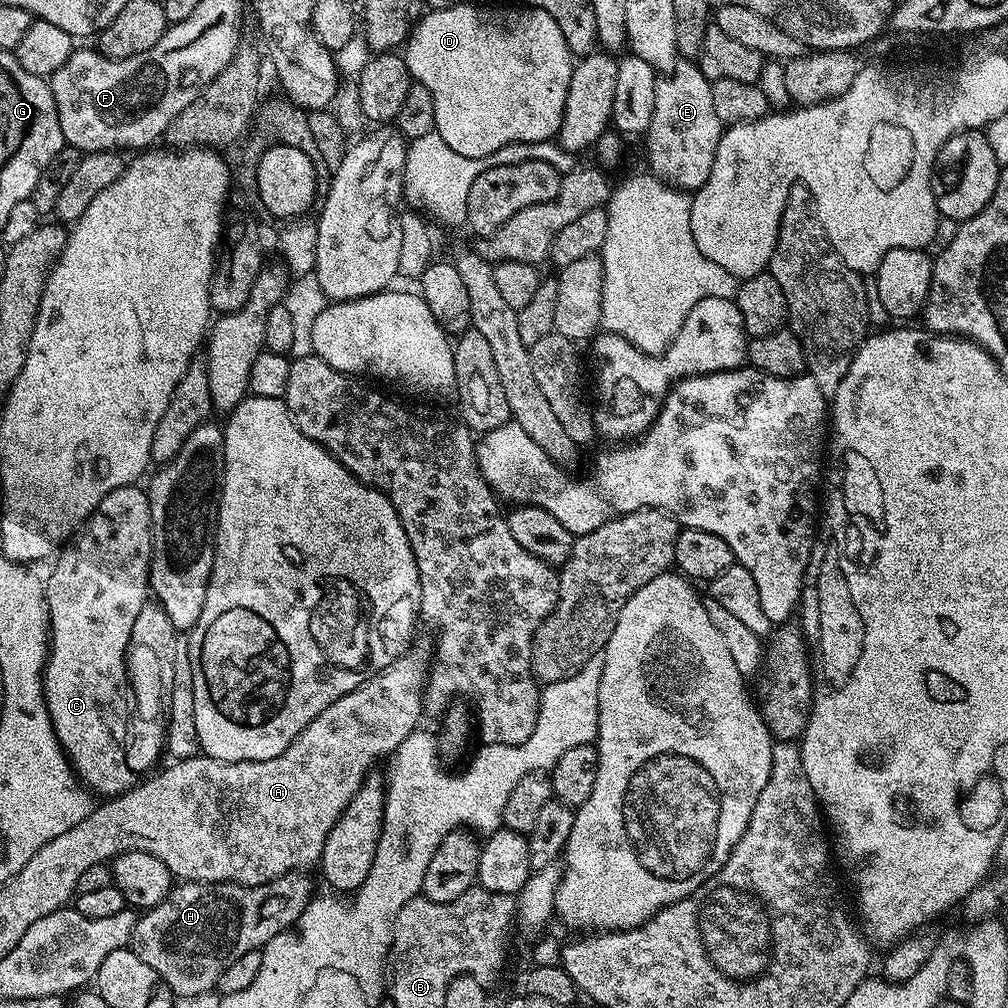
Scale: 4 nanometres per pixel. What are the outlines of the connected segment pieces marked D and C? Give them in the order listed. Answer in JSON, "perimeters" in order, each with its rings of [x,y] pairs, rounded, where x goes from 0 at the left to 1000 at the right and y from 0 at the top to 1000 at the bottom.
{"perimeters":[[[[454,2],[449,8],[425,10],[413,21],[413,26],[403,41],[399,55],[401,61],[405,63],[405,72],[409,74],[410,80],[423,85],[431,97],[431,117],[433,118],[431,130],[438,136],[442,145],[446,145],[446,149],[452,151],[453,155],[474,157],[479,160],[483,155],[488,155],[502,146],[503,143],[536,143],[539,139],[546,138],[547,135],[549,138],[555,132],[569,57],[563,48],[563,39],[560,37],[558,30],[554,30],[554,22],[550,22],[550,18],[546,18],[546,14],[542,14],[542,10],[531,6],[525,6],[525,8],[475,8],[472,4],[460,4],[460,2]]],[[[139,482],[109,486],[109,490],[105,490],[105,494],[101,494],[101,498],[97,498],[97,502],[92,506],[90,512],[83,517],[81,523],[74,529],[73,535],[55,553],[55,556],[56,561],[53,562],[52,568],[46,571],[50,646],[48,648],[48,658],[44,660],[44,695],[48,698],[48,707],[52,713],[58,736],[63,743],[63,749],[67,751],[71,761],[74,762],[75,769],[92,787],[98,788],[100,786],[100,791],[120,790],[122,786],[126,786],[128,782],[132,781],[137,774],[137,770],[131,767],[131,762],[127,759],[129,754],[125,749],[125,735],[129,717],[129,684],[127,682],[127,662],[123,650],[129,637],[129,625],[133,625],[133,616],[137,614],[137,605],[141,605],[141,601],[149,594],[147,565],[151,562],[151,515],[149,514],[149,498],[147,497],[146,487]]]]}

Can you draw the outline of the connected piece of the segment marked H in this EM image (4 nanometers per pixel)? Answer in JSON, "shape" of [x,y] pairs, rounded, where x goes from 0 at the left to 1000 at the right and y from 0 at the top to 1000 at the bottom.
{"shape":[[[298,863],[241,883],[236,883],[235,878],[229,875],[179,875],[160,897],[146,902],[136,912],[129,939],[133,946],[137,946],[137,950],[141,950],[141,954],[145,954],[145,958],[157,962],[172,989],[200,986],[201,983],[213,981],[220,962],[224,962],[228,954],[240,950],[240,946],[248,946],[248,942],[261,940],[268,931],[272,931],[272,927],[280,927],[280,923],[287,921],[300,907],[300,903],[304,903],[311,888],[309,871]]]}

